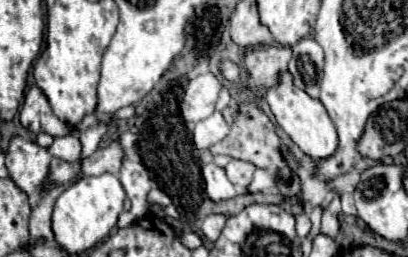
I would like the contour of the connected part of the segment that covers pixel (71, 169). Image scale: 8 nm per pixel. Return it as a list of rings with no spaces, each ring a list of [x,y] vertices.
[[[53,160],[51,170],[49,170],[49,180],[53,184],[67,184],[71,180],[77,180],[79,176],[79,164],[77,162],[63,162],[63,160]]]

